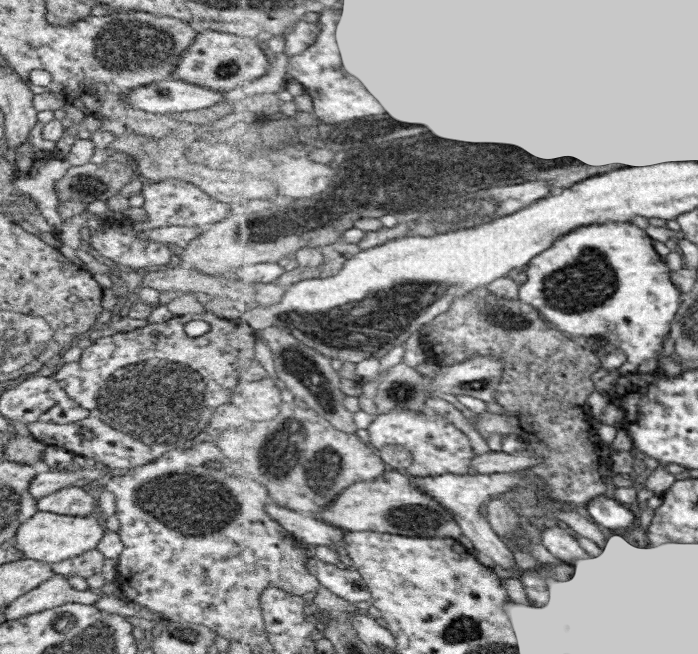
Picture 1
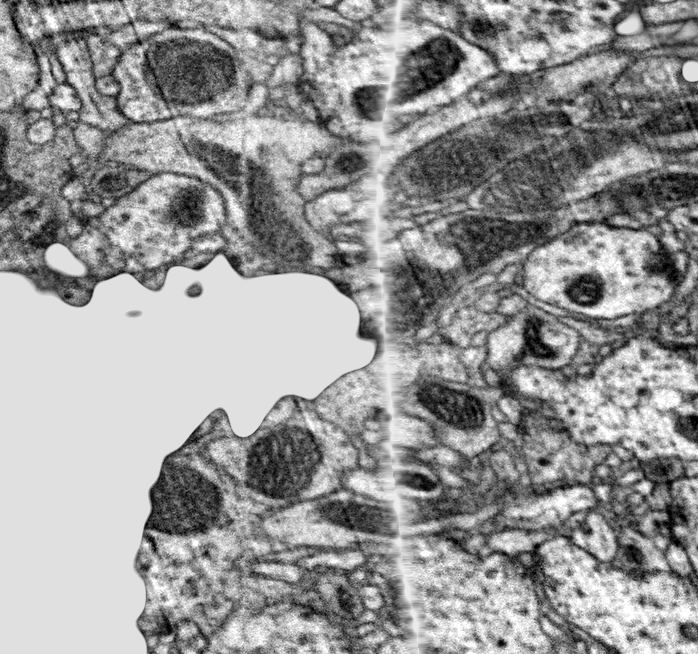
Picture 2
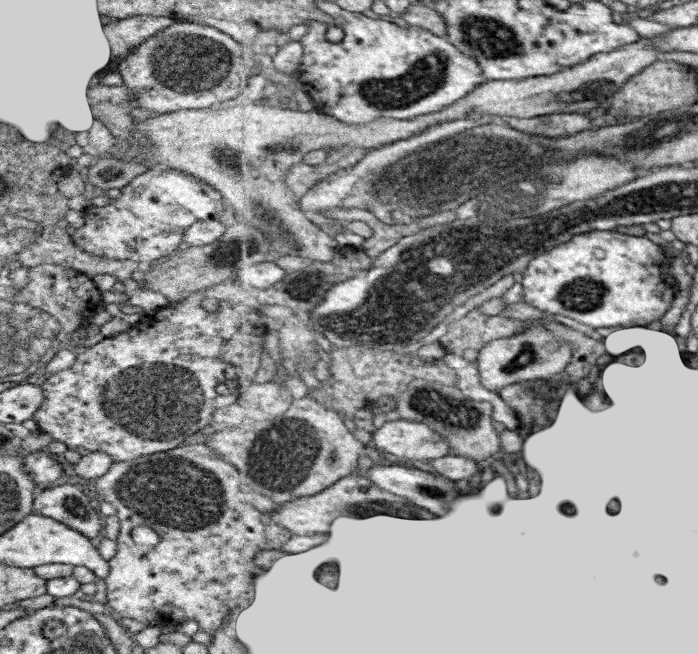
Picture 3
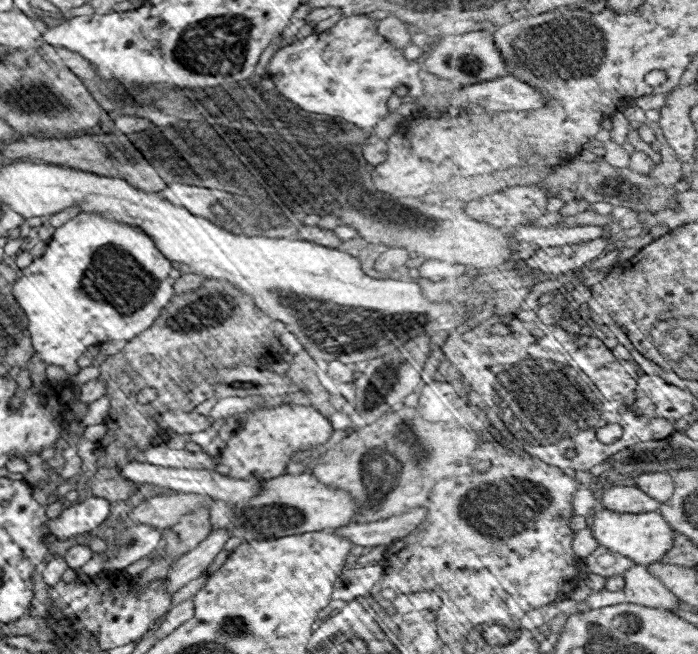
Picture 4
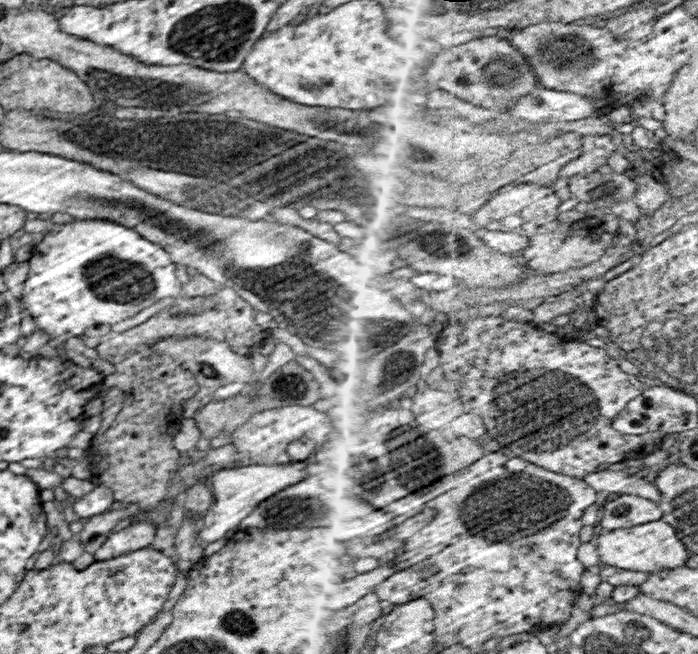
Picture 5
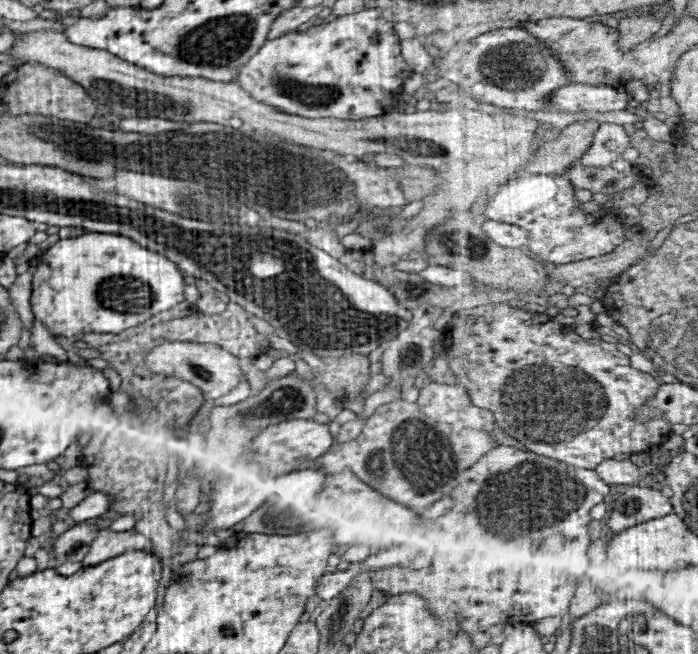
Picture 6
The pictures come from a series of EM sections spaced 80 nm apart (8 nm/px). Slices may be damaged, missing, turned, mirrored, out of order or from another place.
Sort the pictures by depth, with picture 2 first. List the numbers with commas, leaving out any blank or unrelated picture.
2, 3, 6, 5, 1, 4

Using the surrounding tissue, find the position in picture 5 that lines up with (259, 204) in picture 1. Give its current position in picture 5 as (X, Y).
(436, 213)

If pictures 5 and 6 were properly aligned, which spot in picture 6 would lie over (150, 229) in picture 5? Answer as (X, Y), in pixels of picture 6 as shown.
(156, 240)

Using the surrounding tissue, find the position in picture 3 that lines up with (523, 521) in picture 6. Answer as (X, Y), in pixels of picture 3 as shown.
(182, 518)

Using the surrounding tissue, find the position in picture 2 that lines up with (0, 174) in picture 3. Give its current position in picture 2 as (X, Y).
(0, 182)

